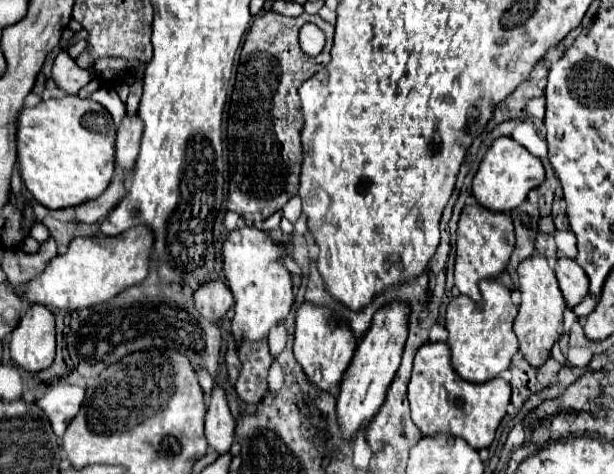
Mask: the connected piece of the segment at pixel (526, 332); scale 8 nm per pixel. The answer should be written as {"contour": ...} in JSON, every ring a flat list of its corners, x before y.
{"contour":[[533,253,533,257,527,257,525,261,521,261,521,265,517,267,517,273,519,273,519,291,523,301,519,307,519,315,515,317,513,329,515,329,515,335,519,337,521,353,525,355,525,359,533,367,539,367,547,361,553,343,563,333,563,311,567,309,567,305,557,285,555,271,549,267,547,259,541,253]]}

